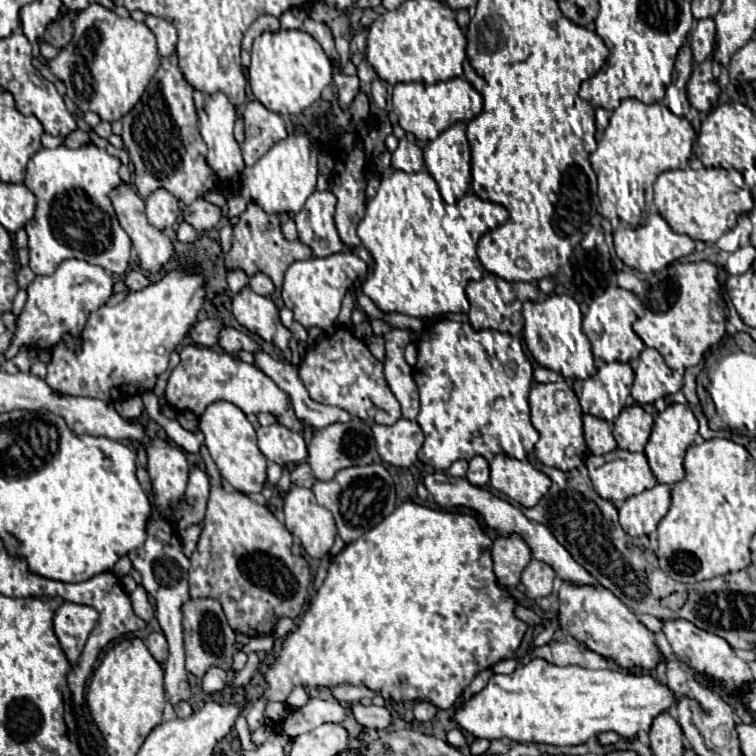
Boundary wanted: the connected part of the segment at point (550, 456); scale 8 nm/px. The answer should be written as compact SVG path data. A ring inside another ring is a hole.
M558 380L554 384L536 384L530 390L530 410L532 410L532 426L540 434L540 440L534 448L536 458L544 466L552 466L562 472L582 466L584 458L586 458L586 442L584 442L584 434L582 434L582 410L578 406L578 398L568 388L568 384L564 380ZM558 390L564 390L566 394L570 394L570 402L566 406L556 404Z

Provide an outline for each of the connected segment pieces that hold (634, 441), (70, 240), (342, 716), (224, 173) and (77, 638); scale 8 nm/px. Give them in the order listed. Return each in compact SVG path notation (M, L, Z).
M638 404L626 406L614 422L614 438L620 450L644 452L644 446L652 432L652 416L644 412Z
M92 142L84 144L80 148L68 148L68 146L40 148L30 158L28 168L26 168L24 186L36 196L36 212L34 212L34 218L26 224L26 232L28 232L30 268L36 276L54 274L56 266L60 262L64 262L66 258L86 260L112 274L120 274L120 276L126 274L128 262L130 262L132 240L122 230L122 226L116 218L112 200L110 200L110 192L120 186L118 170L120 170L120 160L116 156L110 156L106 150L98 148Z
M310 698L310 702L306 706L296 708L288 714L288 718L284 722L284 732L290 738L296 738L322 724L328 724L328 722L340 724L344 720L346 720L346 708L338 700Z
M214 94L214 96L206 98L206 106L198 116L200 116L200 134L208 146L206 162L208 162L210 170L216 174L218 184L228 184L228 182L236 180L240 176L240 172L244 170L240 146L232 136L232 128L236 122L236 108L230 104L230 100L224 94Z
M64 602L54 612L54 632L72 666L76 664L86 644L86 638L96 626L96 622L98 622L98 612L94 608L74 602Z

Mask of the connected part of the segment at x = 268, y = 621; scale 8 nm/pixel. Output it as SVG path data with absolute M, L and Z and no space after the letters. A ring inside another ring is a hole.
M212 484L206 516L202 522L202 534L196 546L196 554L190 556L190 596L212 596L222 602L228 624L236 632L244 632L248 636L272 634L278 618L288 616L296 618L304 610L310 586L310 568L302 556L292 556L292 534L284 524L276 520L276 516L266 508L250 500L246 494L228 490L226 486Z

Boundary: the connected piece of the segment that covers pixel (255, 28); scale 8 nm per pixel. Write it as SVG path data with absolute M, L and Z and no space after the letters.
M266 14L266 16L260 16L258 20L254 20L254 22L250 24L250 28L246 30L246 34L244 34L242 48L250 52L250 48L252 48L252 40L254 40L256 36L260 36L262 32L266 32L266 30L272 30L272 32L280 30L280 20L278 20L276 16L268 16L268 14Z

